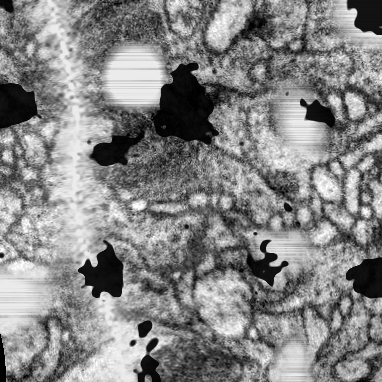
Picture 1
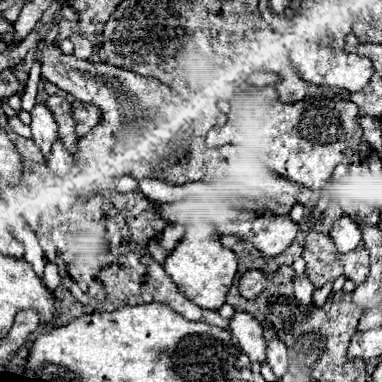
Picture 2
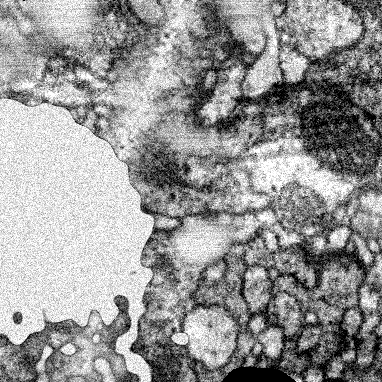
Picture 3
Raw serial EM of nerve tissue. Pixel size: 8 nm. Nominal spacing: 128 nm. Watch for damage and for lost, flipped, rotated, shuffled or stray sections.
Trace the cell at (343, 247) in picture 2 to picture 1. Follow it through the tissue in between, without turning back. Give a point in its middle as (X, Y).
(325, 231)

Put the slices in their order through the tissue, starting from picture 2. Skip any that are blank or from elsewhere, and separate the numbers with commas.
2, 1, 3

